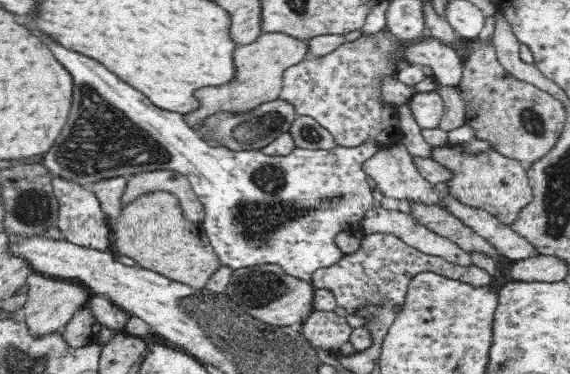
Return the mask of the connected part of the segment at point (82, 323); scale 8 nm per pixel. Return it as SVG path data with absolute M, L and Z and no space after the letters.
M87 306L77 309L70 321L63 328L61 336L71 346L85 346L96 344L99 339L101 323L94 317L92 310Z

